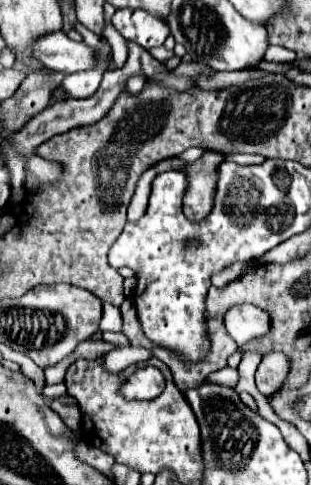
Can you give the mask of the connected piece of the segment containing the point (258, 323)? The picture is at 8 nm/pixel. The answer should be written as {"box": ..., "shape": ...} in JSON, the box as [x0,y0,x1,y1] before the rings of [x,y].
{"box":[224,305,270,345],"shape":[[[236,305],[226,313],[224,325],[230,337],[238,345],[244,345],[252,339],[264,337],[270,331],[270,315],[258,307]]]}

